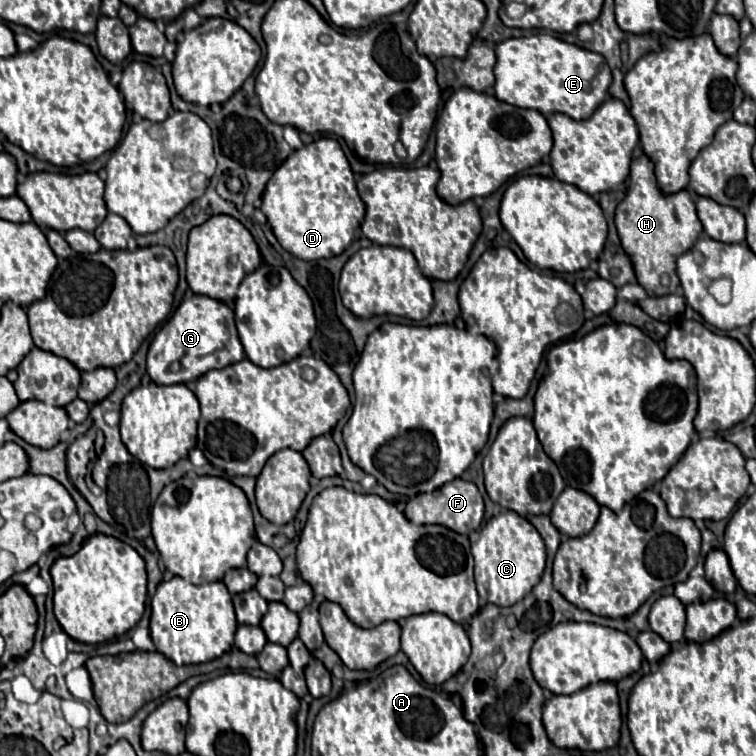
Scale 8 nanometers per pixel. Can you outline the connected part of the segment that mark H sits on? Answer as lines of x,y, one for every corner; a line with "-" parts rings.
644,153
632,159
628,195
616,207
616,229
624,251
634,263
638,283
648,291
648,295
660,297
674,293
680,285
676,275
676,257
694,245
702,233
702,223
688,189
680,189
676,193
660,191
654,175
654,163

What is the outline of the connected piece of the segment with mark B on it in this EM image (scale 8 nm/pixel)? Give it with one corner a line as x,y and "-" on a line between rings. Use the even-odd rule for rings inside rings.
182,577
162,581
152,597
150,633
156,651
176,665
196,665
220,657
230,651
236,633
236,615
228,587
222,581
192,585

